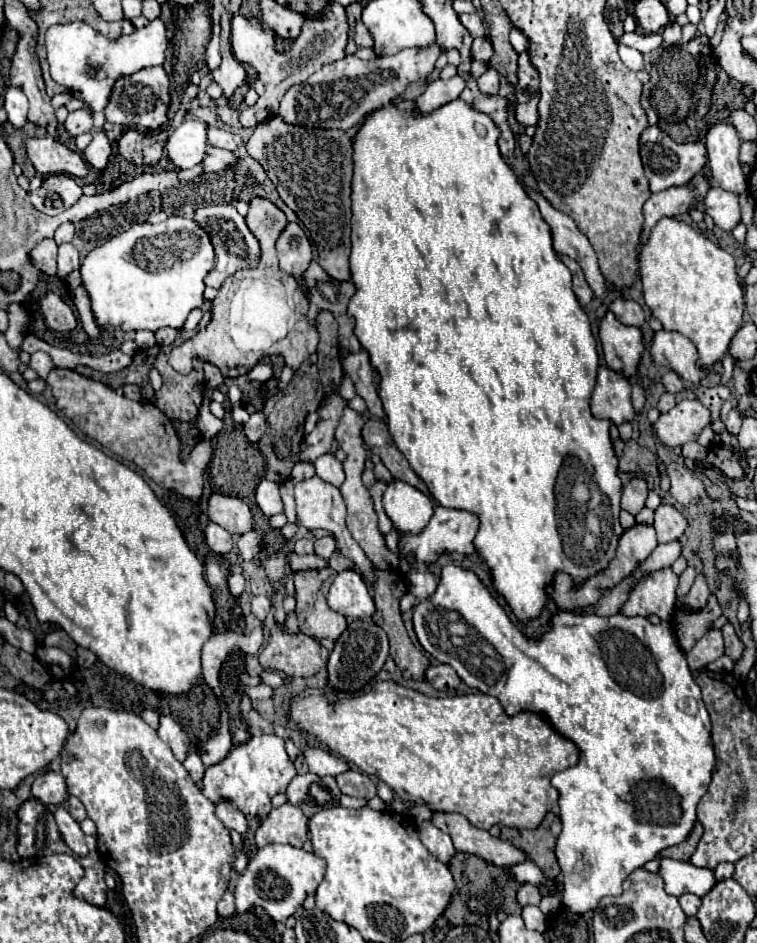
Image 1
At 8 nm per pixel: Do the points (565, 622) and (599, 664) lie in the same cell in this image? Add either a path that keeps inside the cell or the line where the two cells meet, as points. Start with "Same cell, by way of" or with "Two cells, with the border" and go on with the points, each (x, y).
Same cell, by way of (556, 626), (579, 659), (594, 660)

